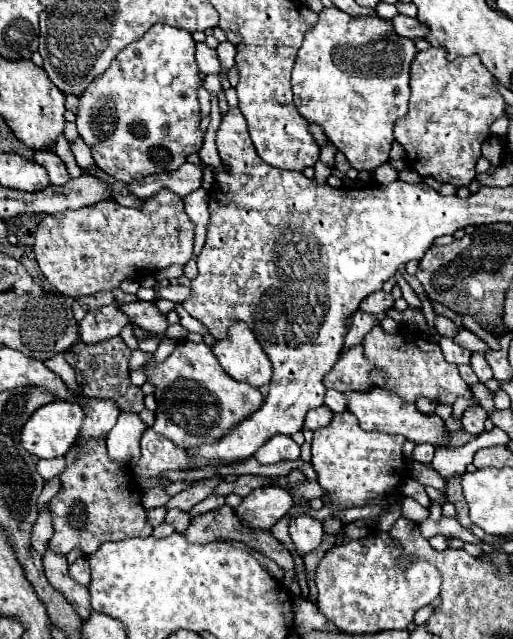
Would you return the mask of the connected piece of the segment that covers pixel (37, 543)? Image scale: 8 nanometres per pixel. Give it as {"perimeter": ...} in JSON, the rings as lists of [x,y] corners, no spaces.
{"perimeter":[[[44,506],[44,508],[40,508],[38,520],[36,520],[36,528],[32,528],[32,548],[38,554],[44,554],[44,546],[48,544],[52,534],[54,534],[54,530],[52,530],[50,510],[48,510],[48,506]]]}

